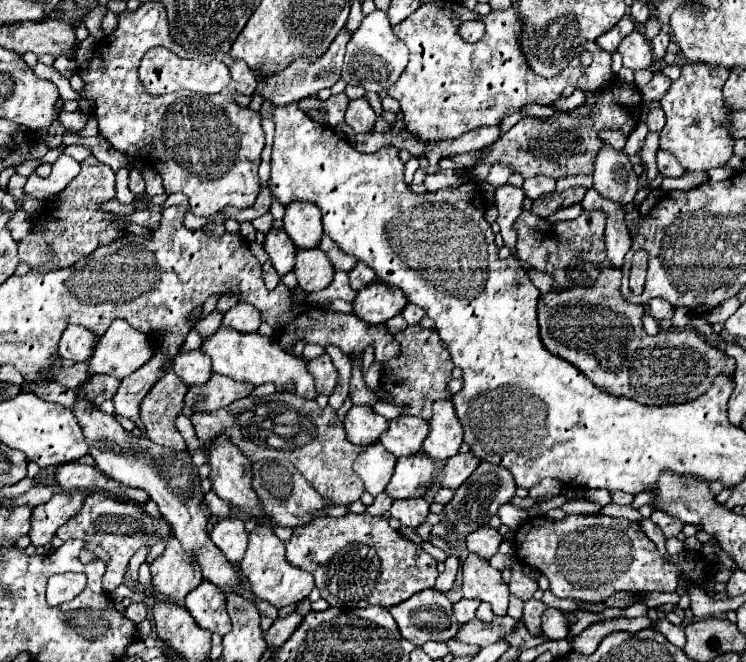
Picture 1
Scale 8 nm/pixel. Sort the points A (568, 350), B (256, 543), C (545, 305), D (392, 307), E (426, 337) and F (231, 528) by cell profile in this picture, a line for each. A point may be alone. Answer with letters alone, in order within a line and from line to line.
A C
B
D
E
F

